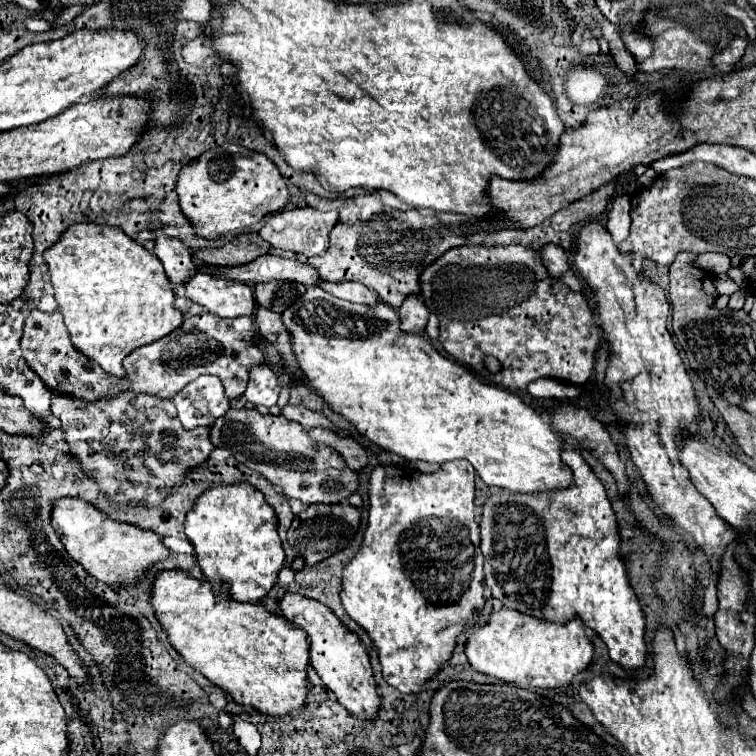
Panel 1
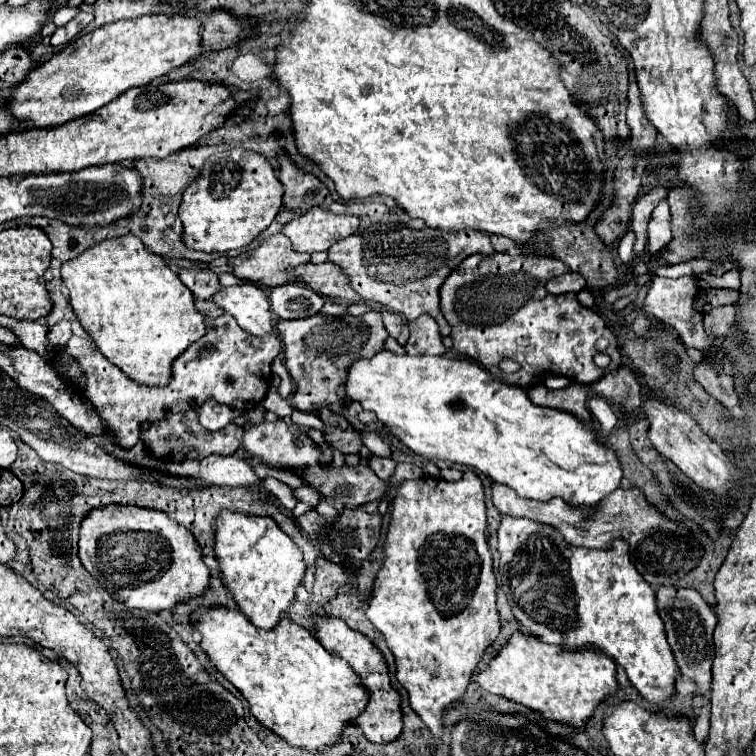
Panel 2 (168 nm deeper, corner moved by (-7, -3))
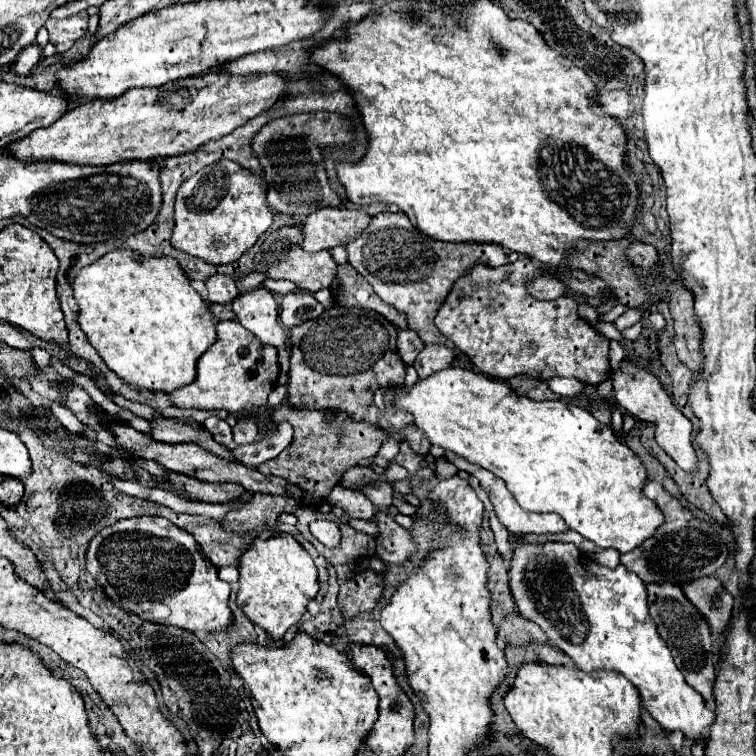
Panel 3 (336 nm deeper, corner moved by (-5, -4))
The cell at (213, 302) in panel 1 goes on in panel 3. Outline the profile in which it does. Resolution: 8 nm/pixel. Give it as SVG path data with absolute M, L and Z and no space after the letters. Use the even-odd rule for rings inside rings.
M267 288L245 292L237 300L233 300L231 308L237 314L237 320L247 330L251 330L263 344L277 348L281 370L289 372L291 344L289 344L287 330L281 326L281 322L277 322L279 306L275 302L273 292Z

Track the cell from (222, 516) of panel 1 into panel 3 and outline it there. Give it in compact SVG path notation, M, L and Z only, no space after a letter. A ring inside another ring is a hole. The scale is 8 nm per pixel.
M261 532L253 546L241 556L239 560L239 594L237 594L237 606L247 614L247 618L261 626L273 640L283 640L287 630L291 626L297 626L307 612L307 604L317 596L319 592L319 578L317 578L317 566L313 558L307 554L307 550L291 536L291 534L279 534L279 532Z

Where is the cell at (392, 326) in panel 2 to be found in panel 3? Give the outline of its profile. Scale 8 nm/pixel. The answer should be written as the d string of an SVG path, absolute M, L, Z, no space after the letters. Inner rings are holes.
M399 330L397 348L399 348L399 354L401 354L403 362L413 366L413 360L419 356L419 352L425 348L425 344L417 336L417 332L413 332L413 330Z

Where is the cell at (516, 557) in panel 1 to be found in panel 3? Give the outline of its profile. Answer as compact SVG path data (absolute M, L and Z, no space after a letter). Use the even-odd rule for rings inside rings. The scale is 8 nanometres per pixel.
M513 536L509 538L509 542L513 546L509 586L521 616L535 622L547 634L549 642L561 648L583 672L611 670L623 674L641 692L643 708L661 724L665 732L681 730L683 736L693 744L697 744L699 740L705 742L709 738L709 728L715 720L715 712L705 706L703 696L685 682L683 674L675 666L669 646L659 636L657 626L647 612L647 590L643 580L625 572L623 566L617 566L615 570L599 566L591 558L583 556L575 548L575 544L523 544Z

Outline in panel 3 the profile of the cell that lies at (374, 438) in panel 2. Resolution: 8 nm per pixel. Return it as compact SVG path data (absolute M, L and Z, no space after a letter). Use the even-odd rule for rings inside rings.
M387 440L387 442L381 446L381 450L379 450L379 456L387 458L387 460L393 460L397 454L399 454L399 442L397 442L397 440Z

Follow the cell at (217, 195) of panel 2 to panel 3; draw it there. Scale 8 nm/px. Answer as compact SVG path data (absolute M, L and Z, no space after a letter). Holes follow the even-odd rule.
M221 160L199 170L179 186L175 228L169 242L173 248L203 258L209 264L231 264L257 242L271 222L273 214L267 206L265 182L239 164Z

